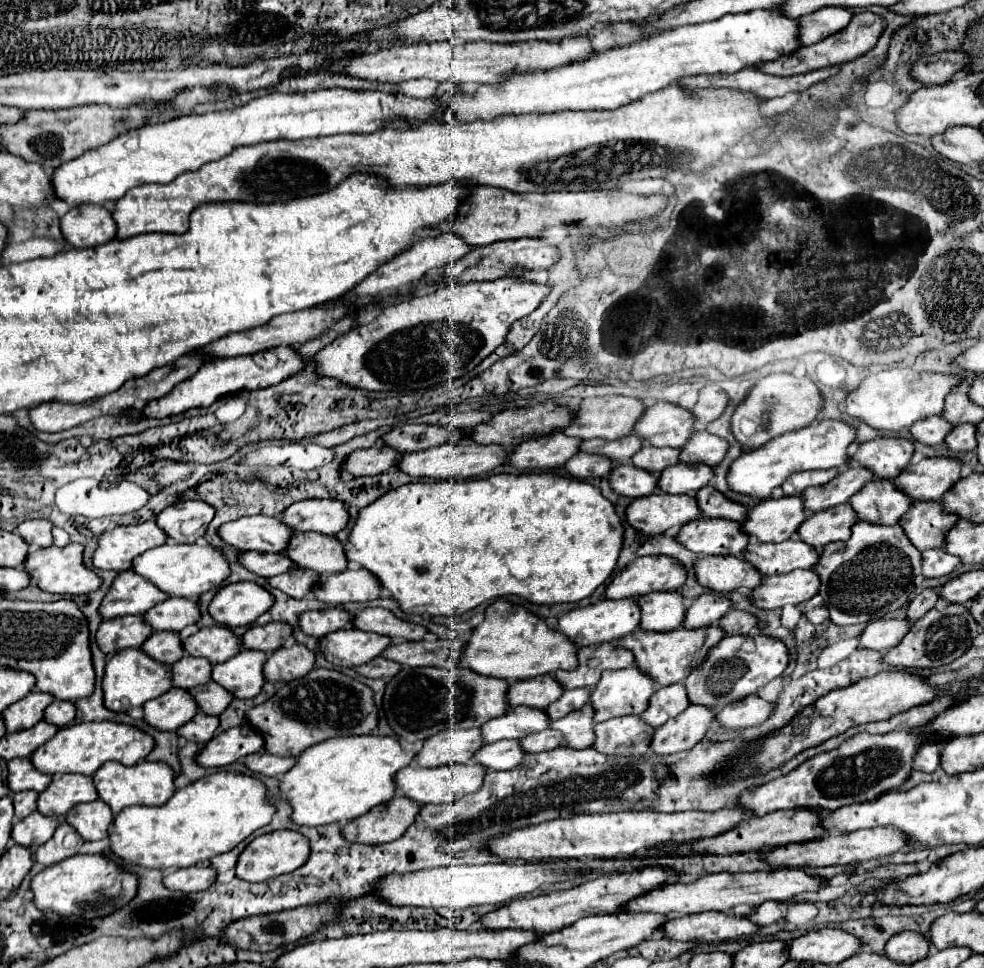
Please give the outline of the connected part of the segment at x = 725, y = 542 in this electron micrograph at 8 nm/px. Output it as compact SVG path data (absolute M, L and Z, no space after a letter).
M702 517L690 521L678 533L678 541L698 555L736 555L740 557L750 541L742 525L728 519Z

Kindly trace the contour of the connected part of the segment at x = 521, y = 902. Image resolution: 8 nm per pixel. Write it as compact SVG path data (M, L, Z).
M644 867L640 871L634 873L612 873L612 875L602 875L598 879L586 881L582 885L576 885L572 889L566 891L552 891L548 895L540 895L540 897L530 897L530 899L514 899L502 907L498 907L496 911L490 911L486 915L480 917L480 925L482 929L494 929L494 931L502 931L502 929L526 929L536 933L538 937L550 935L554 931L560 931L562 927L572 925L574 921L588 917L588 915L610 915L614 913L620 905L624 905L626 901L656 889L664 883L668 883L670 879L676 879L676 873L672 871L664 871L660 867Z

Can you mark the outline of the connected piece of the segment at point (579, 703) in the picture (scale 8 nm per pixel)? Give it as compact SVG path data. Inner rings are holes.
M568 689L568 691L564 691L564 695L556 703L546 707L548 717L562 719L568 713L572 713L574 709L582 709L590 701L590 693L592 693L592 689Z

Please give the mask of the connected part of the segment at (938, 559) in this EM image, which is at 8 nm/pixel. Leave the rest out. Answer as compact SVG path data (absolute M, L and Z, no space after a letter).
M928 549L922 553L924 557L924 565L922 565L922 573L924 577L942 577L954 571L954 567L958 567L962 561L956 555L946 553L944 549Z

